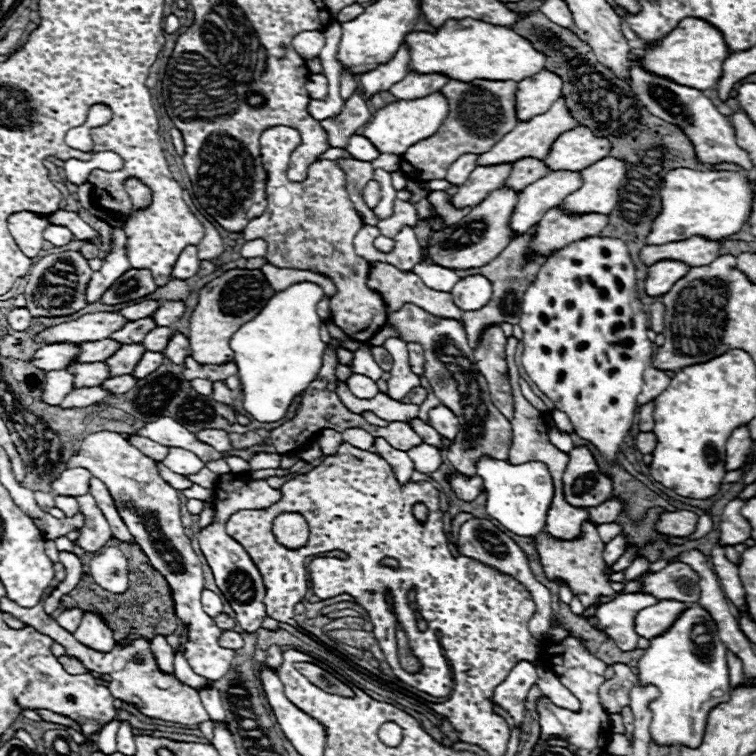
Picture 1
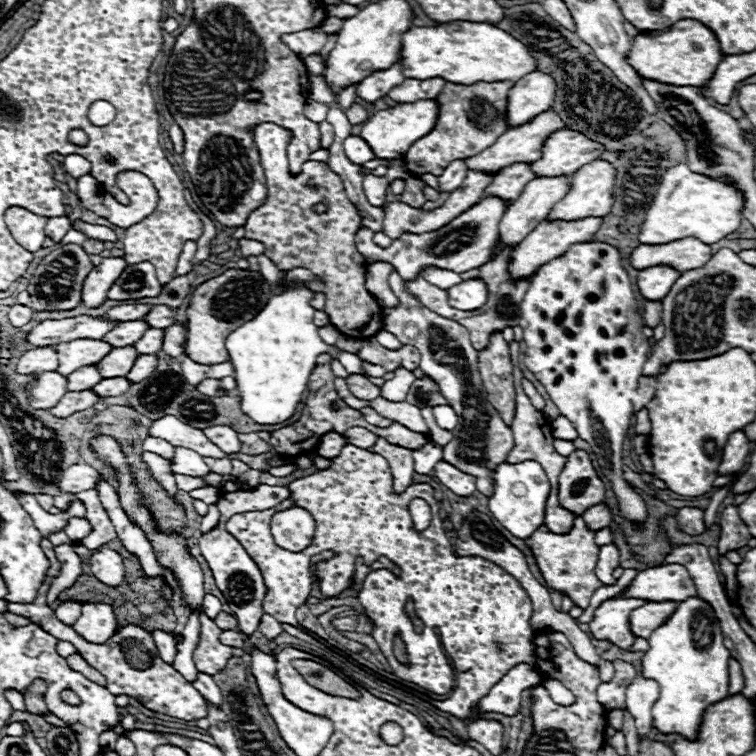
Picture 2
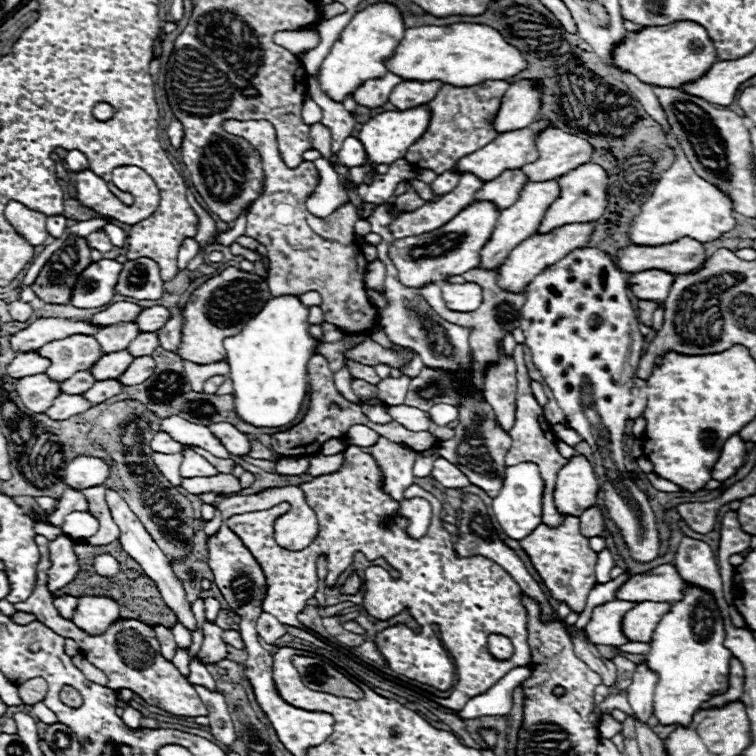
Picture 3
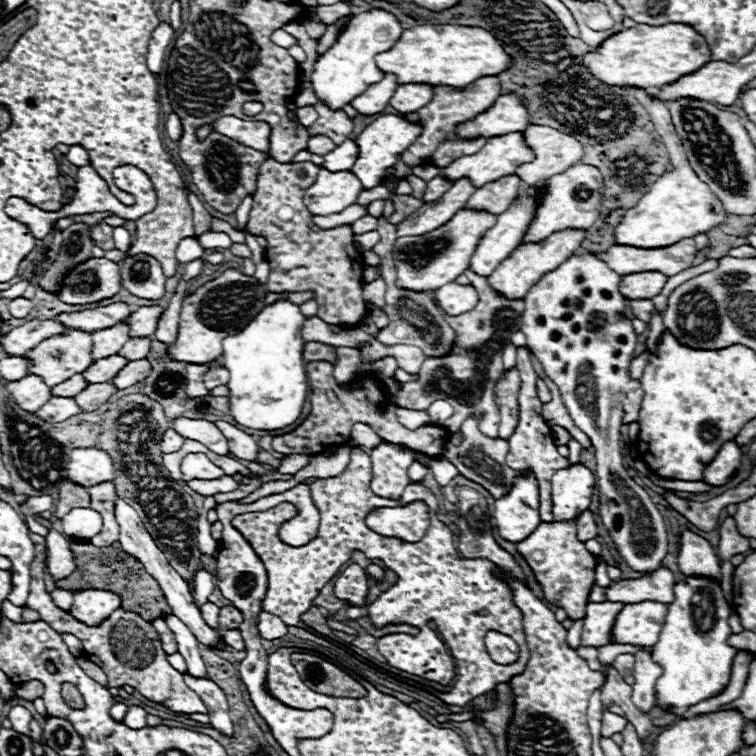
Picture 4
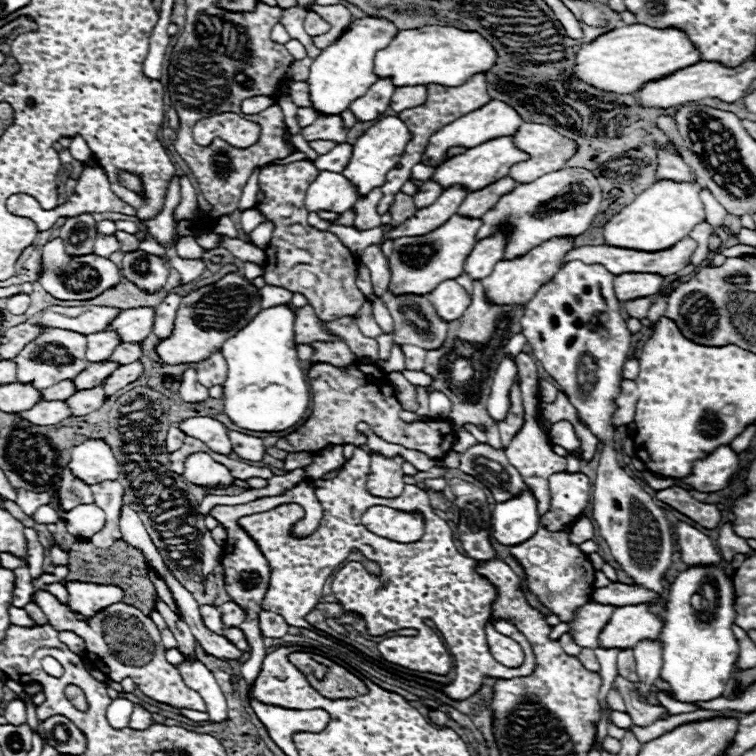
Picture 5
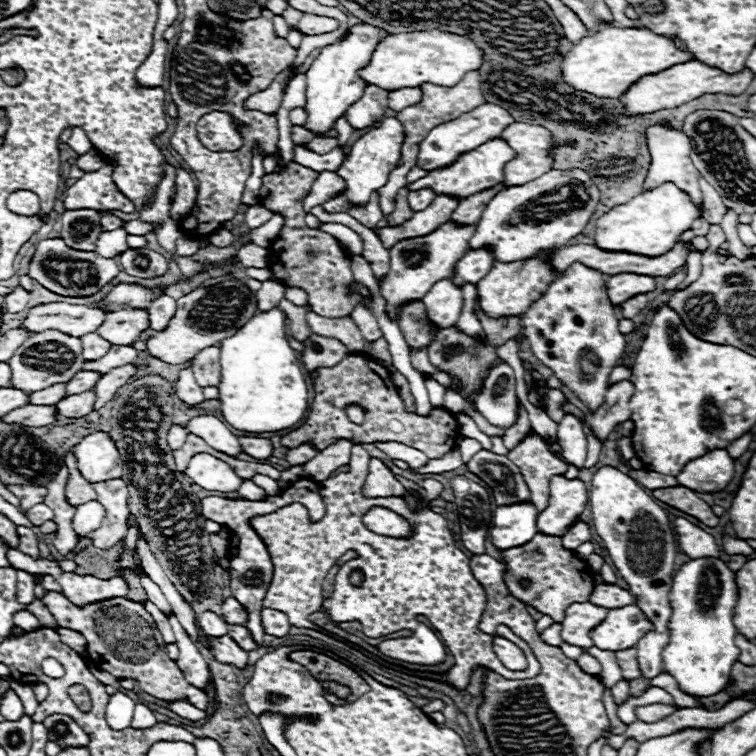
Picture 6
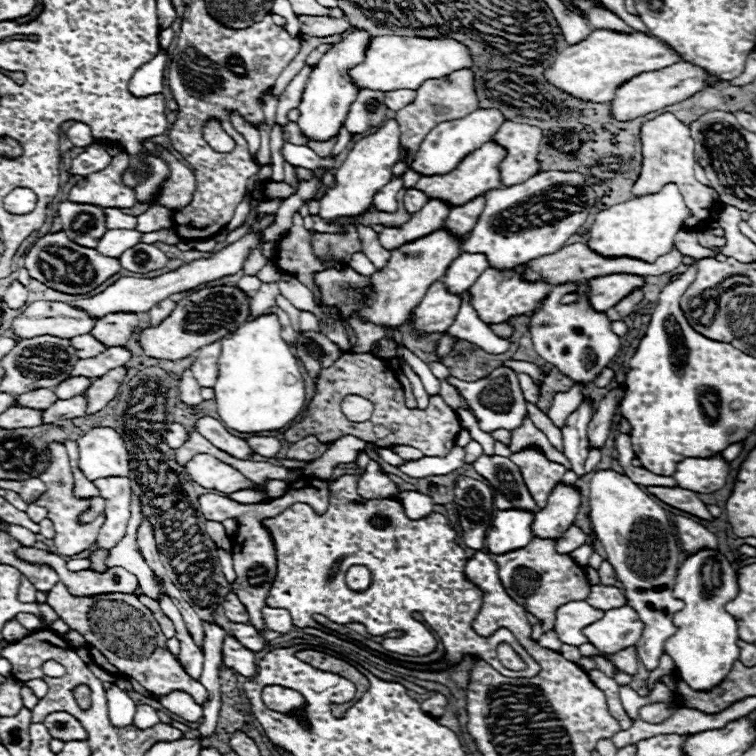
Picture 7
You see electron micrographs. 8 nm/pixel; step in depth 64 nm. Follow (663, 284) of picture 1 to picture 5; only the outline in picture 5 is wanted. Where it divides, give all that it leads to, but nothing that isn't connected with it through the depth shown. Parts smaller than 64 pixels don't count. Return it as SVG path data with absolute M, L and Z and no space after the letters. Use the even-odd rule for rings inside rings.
M646 272L622 274L622 276L614 278L614 290L616 290L620 302L626 302L626 300L656 294L662 288L662 282L664 282L664 278L660 274L646 274Z

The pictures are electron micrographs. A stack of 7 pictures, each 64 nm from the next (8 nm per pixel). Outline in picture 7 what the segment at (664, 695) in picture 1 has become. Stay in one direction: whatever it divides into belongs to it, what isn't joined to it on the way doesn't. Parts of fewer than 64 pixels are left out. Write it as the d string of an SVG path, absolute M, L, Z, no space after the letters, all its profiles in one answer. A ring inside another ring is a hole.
M702 550L694 556L688 556L682 566L678 568L676 574L676 584L674 584L674 598L684 602L684 608L674 614L674 624L678 626L676 634L666 642L664 652L672 658L674 662L674 674L680 676L692 690L712 690L718 686L726 674L730 672L732 664L738 660L738 626L732 614L726 612L726 602L730 602L738 594L738 582L736 582L736 570L728 562L728 558L720 552L714 550Z

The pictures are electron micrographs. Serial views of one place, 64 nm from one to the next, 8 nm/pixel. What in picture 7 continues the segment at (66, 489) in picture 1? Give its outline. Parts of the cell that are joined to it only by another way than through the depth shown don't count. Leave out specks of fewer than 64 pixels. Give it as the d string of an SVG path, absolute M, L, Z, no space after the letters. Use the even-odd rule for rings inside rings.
M92 428L78 438L80 470L88 480L126 476L130 472L128 450L114 428Z

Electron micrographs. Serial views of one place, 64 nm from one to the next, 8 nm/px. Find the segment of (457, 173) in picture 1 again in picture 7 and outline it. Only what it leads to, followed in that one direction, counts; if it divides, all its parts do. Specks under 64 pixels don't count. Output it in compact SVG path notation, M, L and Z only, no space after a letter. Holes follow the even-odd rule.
M410 188L410 190L406 190L406 196L404 196L404 206L406 206L406 210L408 210L410 214L414 214L414 212L422 210L422 206L426 206L426 202L428 202L428 200L430 200L430 198L428 198L422 190Z

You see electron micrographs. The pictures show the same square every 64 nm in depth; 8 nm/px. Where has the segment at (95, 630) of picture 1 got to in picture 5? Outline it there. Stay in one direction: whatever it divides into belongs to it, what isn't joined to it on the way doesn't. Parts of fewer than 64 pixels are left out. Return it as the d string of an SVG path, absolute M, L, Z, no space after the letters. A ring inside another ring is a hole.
M68 582L66 584L70 600L68 606L82 614L82 616L94 616L98 610L104 610L106 606L114 602L122 602L124 592L118 586L102 586L102 584L86 584L86 582Z

